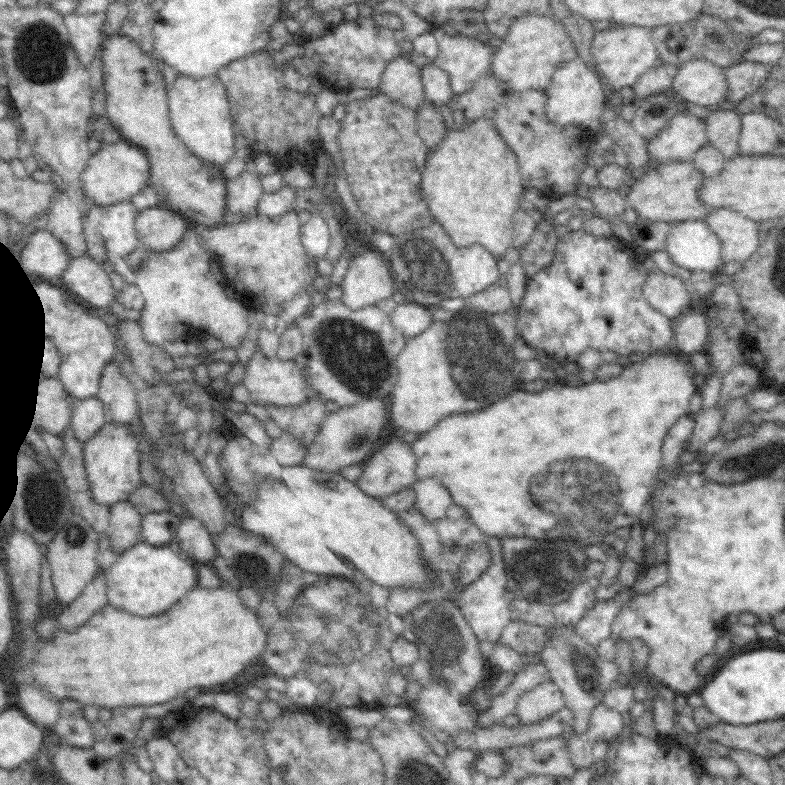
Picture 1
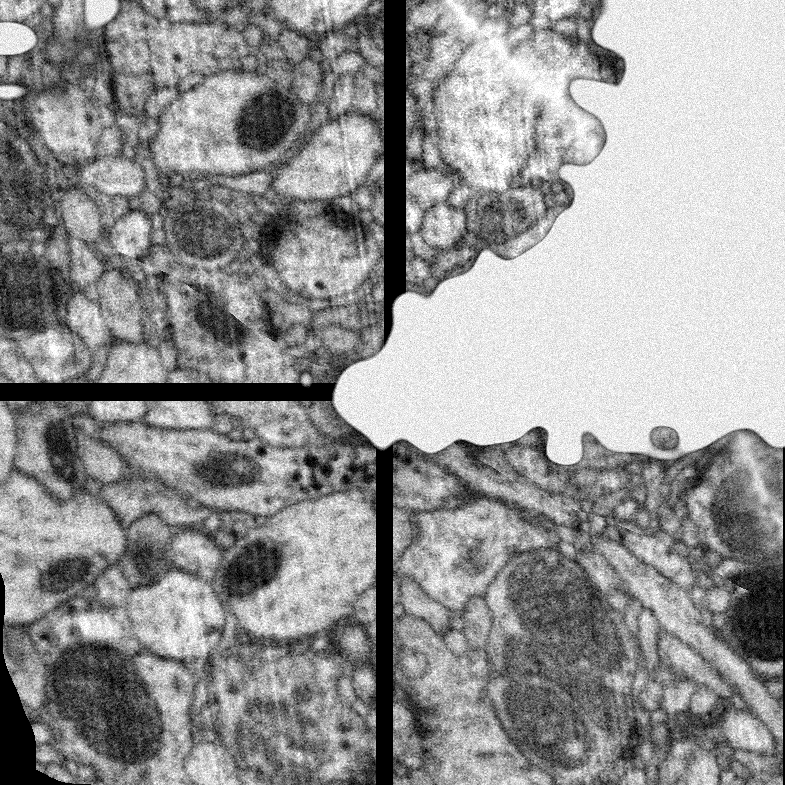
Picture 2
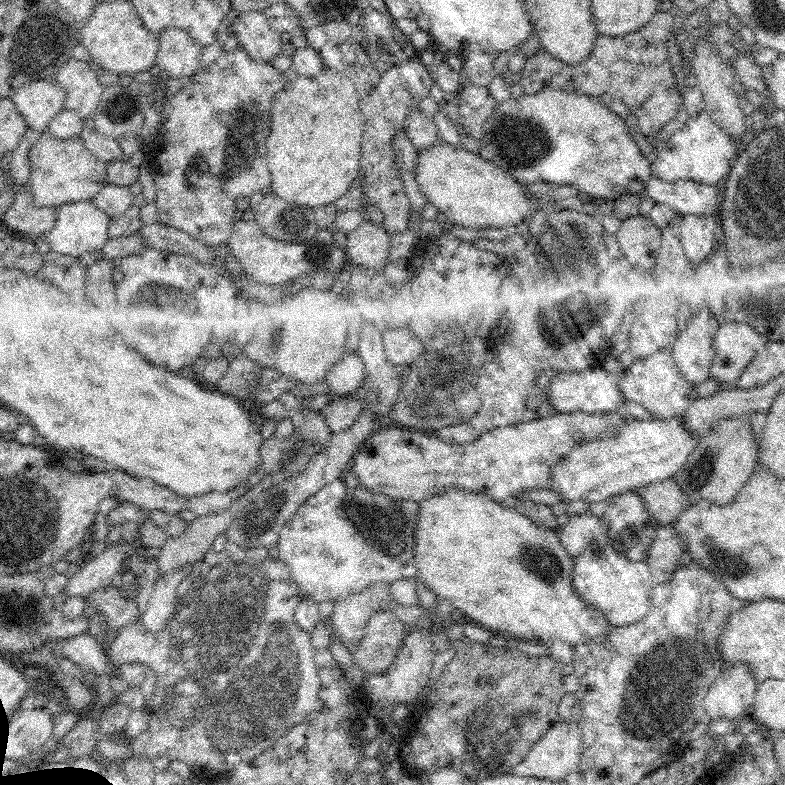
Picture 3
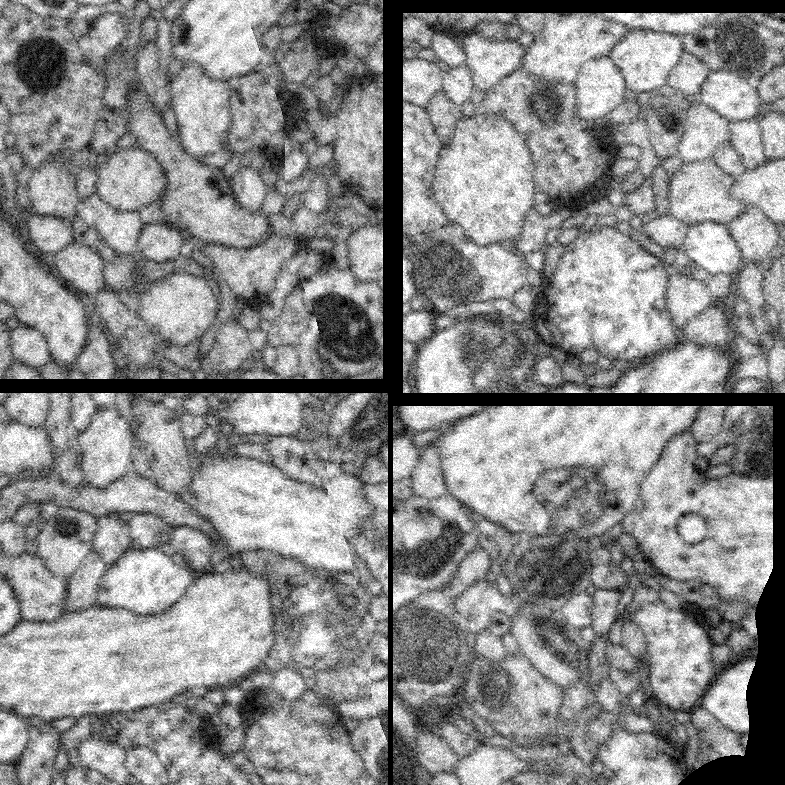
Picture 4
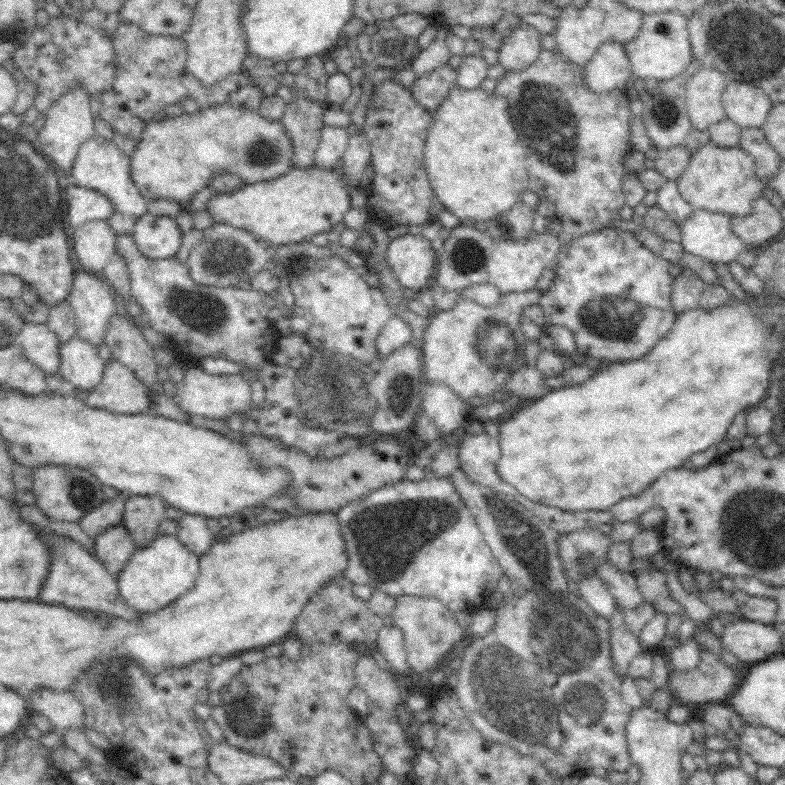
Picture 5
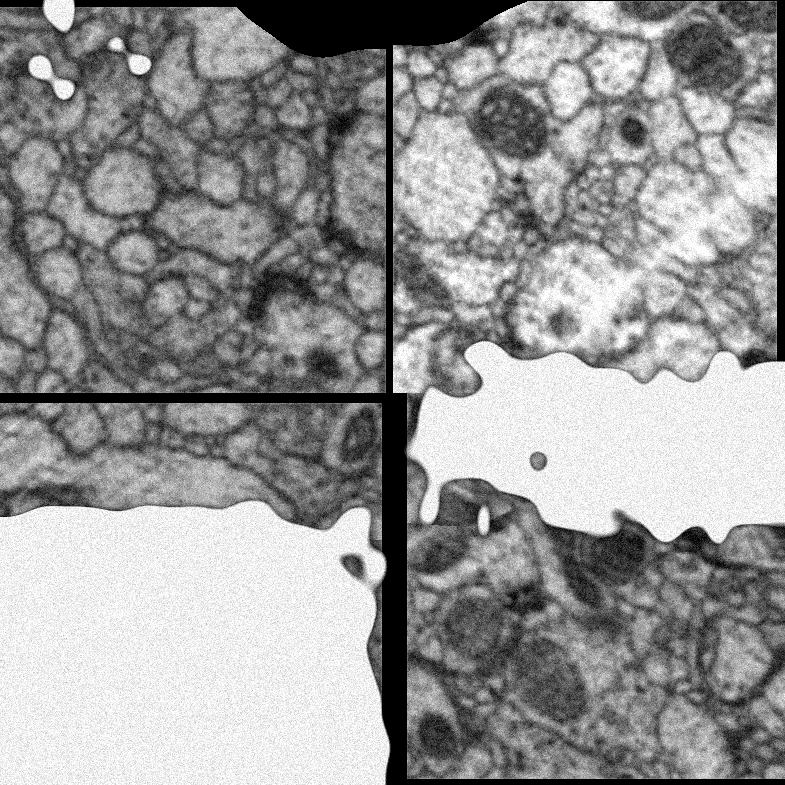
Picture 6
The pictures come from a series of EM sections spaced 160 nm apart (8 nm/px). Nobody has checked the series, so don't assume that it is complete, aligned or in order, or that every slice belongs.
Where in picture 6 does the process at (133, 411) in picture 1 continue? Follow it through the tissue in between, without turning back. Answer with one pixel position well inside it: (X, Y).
(66, 345)

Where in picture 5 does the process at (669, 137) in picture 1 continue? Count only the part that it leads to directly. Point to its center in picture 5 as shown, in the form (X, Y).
(704, 98)

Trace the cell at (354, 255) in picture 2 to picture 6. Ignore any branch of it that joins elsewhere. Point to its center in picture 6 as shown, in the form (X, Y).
(310, 340)

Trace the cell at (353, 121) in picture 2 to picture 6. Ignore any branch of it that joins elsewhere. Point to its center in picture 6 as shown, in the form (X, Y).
(240, 234)

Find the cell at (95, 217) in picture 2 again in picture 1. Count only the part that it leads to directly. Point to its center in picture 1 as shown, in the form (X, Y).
(84, 276)

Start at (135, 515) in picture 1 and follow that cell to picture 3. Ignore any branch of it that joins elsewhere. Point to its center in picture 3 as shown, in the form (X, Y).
(662, 562)

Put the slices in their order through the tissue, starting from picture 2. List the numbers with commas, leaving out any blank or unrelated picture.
2, 3, 5, 6, 4, 1

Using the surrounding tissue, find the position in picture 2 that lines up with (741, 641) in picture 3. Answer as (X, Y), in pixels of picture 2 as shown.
(36, 661)

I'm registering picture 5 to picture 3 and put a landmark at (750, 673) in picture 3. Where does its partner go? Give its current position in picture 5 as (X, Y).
(27, 673)

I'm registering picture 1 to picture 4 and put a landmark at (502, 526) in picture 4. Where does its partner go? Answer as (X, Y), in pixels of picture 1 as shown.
(509, 517)

